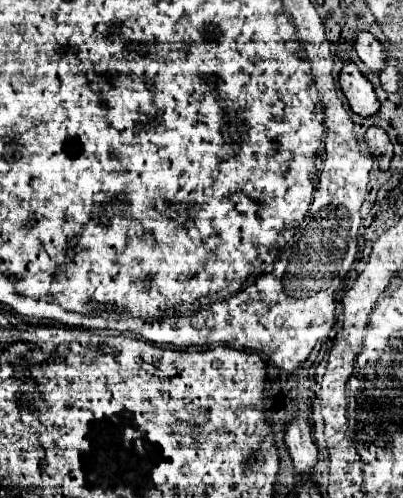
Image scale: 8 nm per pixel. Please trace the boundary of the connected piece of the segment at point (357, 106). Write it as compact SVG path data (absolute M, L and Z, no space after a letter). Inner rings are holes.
M347 63L339 75L341 89L351 105L351 111L361 117L373 117L381 103L375 95L375 89L371 81L357 69L355 63Z

